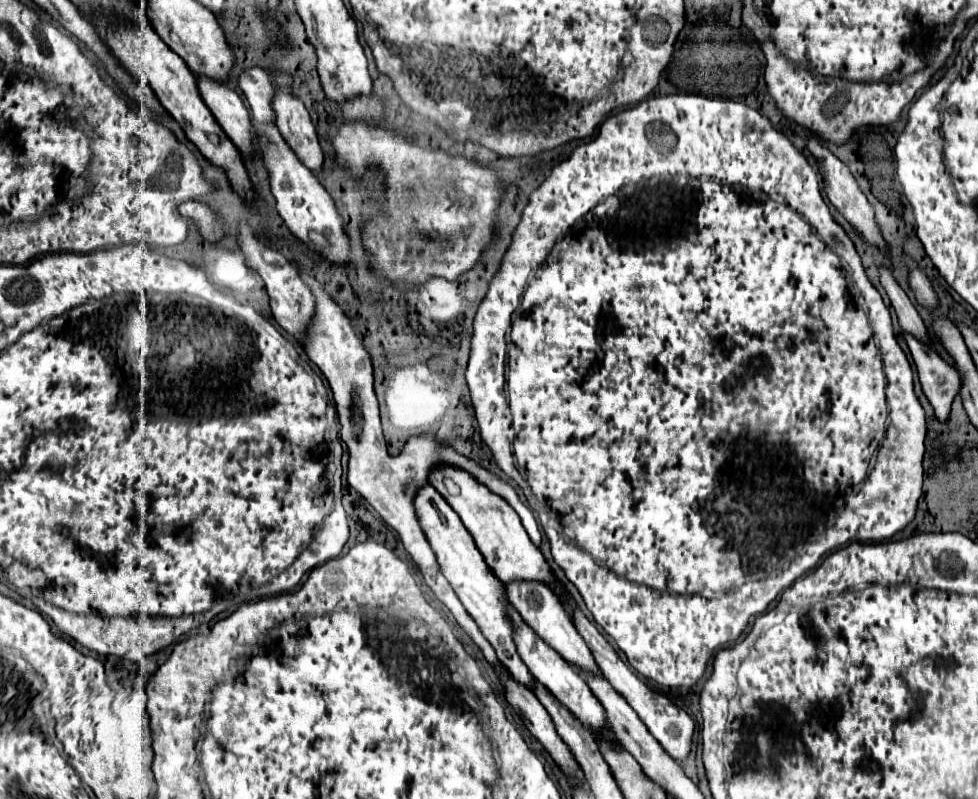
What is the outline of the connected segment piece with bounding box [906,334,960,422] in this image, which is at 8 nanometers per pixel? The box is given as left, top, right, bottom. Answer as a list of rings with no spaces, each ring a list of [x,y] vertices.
[[[906,334],[906,342],[912,352],[922,390],[932,404],[936,418],[940,422],[948,422],[950,404],[960,392],[960,372],[956,370],[956,366],[944,362],[938,352],[916,342],[910,334]]]

